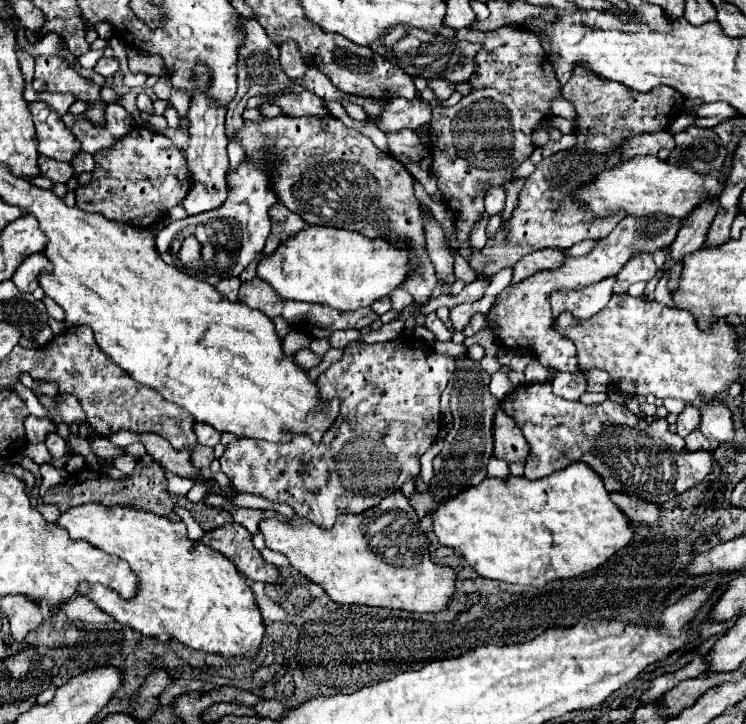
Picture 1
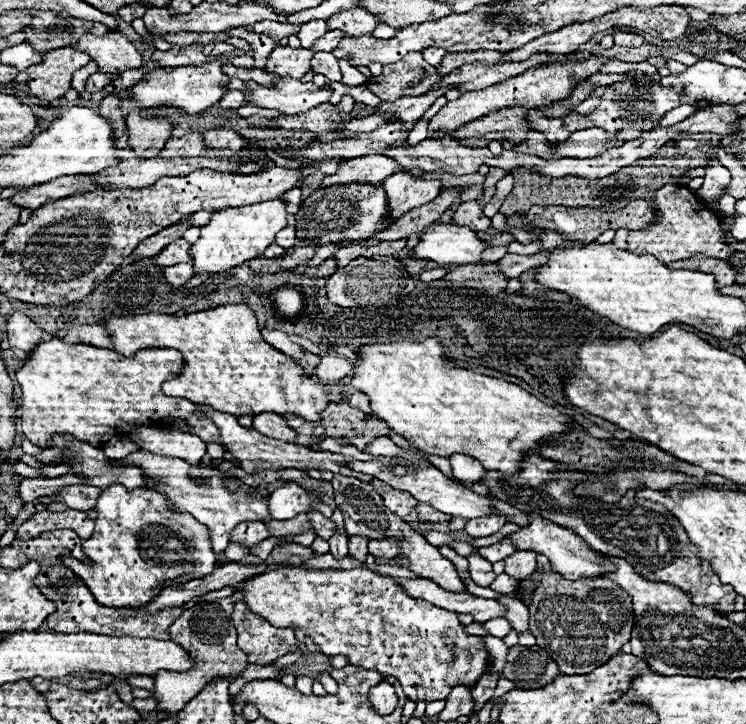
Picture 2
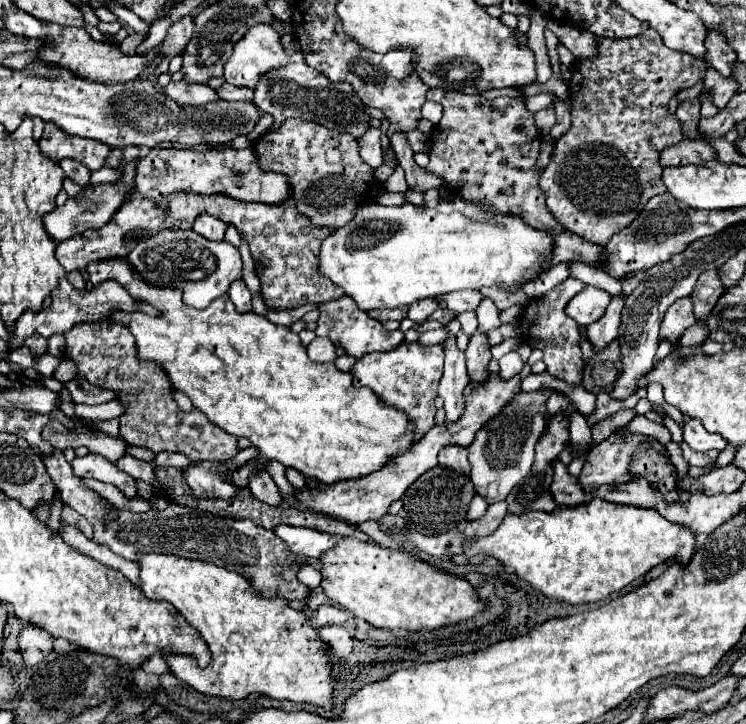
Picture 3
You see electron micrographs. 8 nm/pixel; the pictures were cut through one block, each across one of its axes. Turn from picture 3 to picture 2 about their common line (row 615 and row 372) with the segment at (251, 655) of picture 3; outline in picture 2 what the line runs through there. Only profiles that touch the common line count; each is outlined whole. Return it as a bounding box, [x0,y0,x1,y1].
[102,304,348,420]

